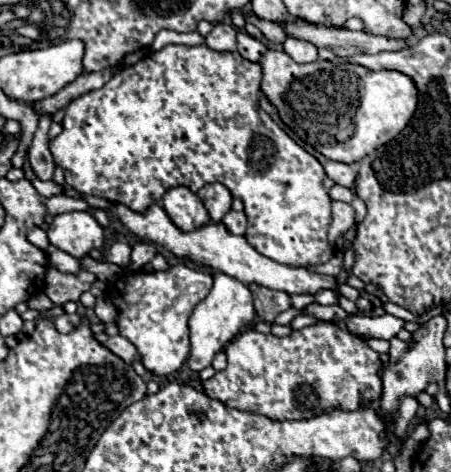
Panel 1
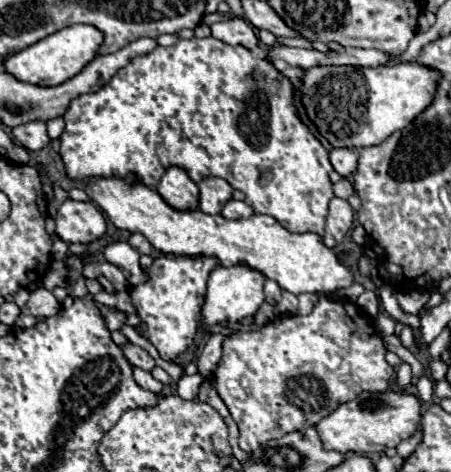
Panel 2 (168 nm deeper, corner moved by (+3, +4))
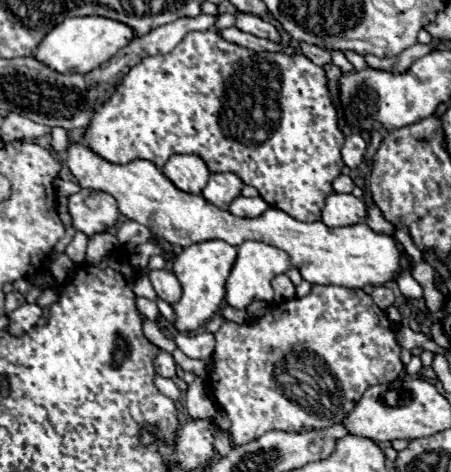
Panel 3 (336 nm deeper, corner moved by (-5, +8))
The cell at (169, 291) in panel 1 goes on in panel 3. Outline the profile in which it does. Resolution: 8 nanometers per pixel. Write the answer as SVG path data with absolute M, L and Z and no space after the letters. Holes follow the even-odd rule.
M208 240L184 248L174 260L174 274L182 284L182 298L172 308L176 312L176 330L198 330L206 324L224 304L226 280L230 276L232 264L236 262L238 248L226 244L224 240Z

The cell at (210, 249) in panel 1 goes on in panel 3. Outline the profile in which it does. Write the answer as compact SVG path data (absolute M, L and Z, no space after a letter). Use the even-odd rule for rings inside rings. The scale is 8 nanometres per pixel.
M72 142L66 152L68 168L82 188L112 194L126 218L144 224L154 236L164 238L174 246L186 248L204 240L224 240L238 246L244 240L262 240L288 252L292 266L298 268L302 278L310 284L334 284L344 288L364 288L368 284L382 286L394 280L394 276L400 276L404 270L402 256L406 256L408 268L412 268L412 260L404 250L400 250L398 240L394 236L374 232L366 222L330 228L320 220L296 220L278 208L268 208L258 218L238 218L214 204L208 204L202 196L178 190L150 160L138 158L128 164L112 164L82 142Z

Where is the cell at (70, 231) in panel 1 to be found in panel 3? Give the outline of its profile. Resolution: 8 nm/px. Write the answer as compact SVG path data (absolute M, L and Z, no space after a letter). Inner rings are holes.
M80 190L70 196L70 216L76 230L92 236L116 224L120 212L116 198L100 190Z

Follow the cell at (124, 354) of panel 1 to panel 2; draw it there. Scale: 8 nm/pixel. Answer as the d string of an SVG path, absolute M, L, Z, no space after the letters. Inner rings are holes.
M128 342L128 344L124 344L124 346L120 346L122 348L122 352L124 352L124 356L126 356L126 360L132 364L132 366L136 366L136 368L142 368L142 370L152 370L154 366L156 366L156 362L154 362L154 358L144 350L144 348L140 348L140 346L136 346L136 344L132 344L132 342Z

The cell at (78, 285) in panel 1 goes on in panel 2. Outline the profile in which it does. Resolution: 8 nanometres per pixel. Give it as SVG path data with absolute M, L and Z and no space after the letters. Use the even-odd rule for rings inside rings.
M41 287L36 288L30 294L30 300L28 300L26 308L36 318L48 318L48 316L54 316L60 310L60 302L56 300L56 296L50 290Z

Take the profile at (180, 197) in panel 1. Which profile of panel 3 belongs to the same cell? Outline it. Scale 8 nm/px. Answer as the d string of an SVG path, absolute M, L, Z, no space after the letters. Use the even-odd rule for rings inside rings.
M174 154L162 168L170 182L190 194L200 194L208 182L210 170L200 156L194 154Z

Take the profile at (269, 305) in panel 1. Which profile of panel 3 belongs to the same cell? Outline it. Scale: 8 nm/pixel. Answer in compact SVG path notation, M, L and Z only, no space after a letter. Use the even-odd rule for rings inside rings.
M280 274L272 280L272 288L274 288L274 300L282 302L282 300L290 300L294 298L294 284L290 282L290 278L286 274Z

